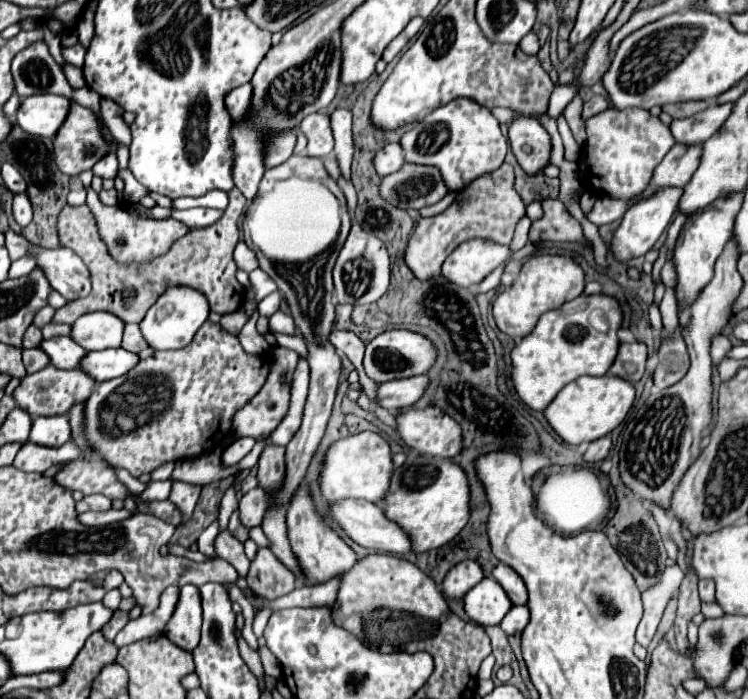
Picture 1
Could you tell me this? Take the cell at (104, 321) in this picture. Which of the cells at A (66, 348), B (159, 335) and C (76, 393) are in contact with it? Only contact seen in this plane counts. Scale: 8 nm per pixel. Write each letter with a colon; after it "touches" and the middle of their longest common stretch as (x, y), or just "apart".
A: touches (77, 343)
B: apart
C: apart

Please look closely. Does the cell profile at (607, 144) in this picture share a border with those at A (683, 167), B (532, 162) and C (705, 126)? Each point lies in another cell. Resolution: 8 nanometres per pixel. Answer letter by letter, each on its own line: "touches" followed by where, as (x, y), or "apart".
A: touches (655, 168)
B: apart
C: touches (671, 133)

